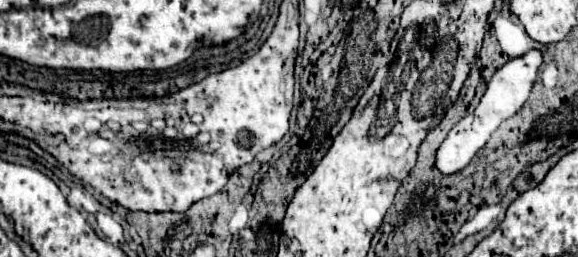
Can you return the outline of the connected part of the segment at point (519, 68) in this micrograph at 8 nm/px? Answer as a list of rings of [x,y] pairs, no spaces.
[[[534,48],[530,52],[526,52],[520,58],[512,58],[508,64],[504,64],[500,70],[496,70],[496,74],[490,80],[488,90],[484,92],[478,108],[464,116],[448,134],[448,138],[442,142],[442,146],[438,148],[438,156],[436,156],[436,166],[440,172],[444,174],[454,174],[458,170],[462,170],[472,158],[474,154],[490,140],[490,136],[496,132],[496,128],[510,116],[514,116],[522,104],[528,100],[530,90],[536,82],[536,74],[538,68],[542,66],[542,50]]]

